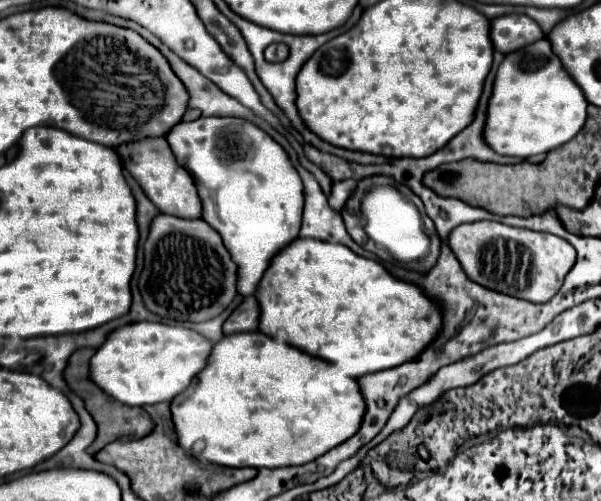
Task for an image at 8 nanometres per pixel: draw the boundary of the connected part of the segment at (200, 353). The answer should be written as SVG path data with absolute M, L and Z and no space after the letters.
M137 322L117 328L91 358L91 376L103 392L129 406L171 402L207 366L213 342L203 334L161 322Z

